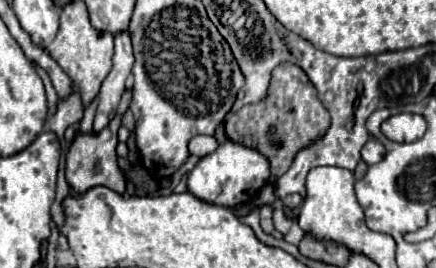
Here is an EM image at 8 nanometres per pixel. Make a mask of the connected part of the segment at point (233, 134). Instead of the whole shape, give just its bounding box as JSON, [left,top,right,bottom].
[225,62,329,178]

